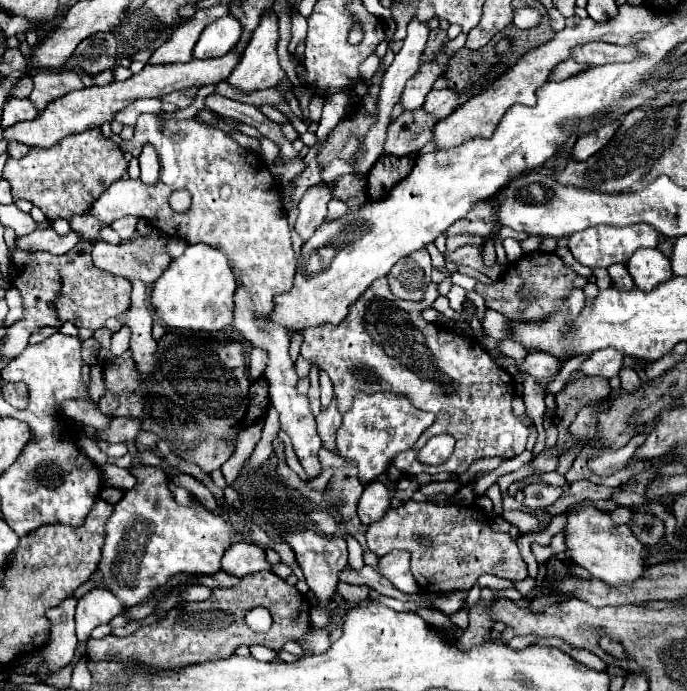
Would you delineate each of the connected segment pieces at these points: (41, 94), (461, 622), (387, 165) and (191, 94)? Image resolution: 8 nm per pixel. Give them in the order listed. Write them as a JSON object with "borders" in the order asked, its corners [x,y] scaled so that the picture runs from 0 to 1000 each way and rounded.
{"borders":[[[[63,101],[48,110],[48,133],[45,133],[45,148],[54,156],[54,168],[66,159],[66,153],[106,130],[118,130],[121,119],[112,104],[106,101]]],[[[674,877],[674,880],[671,880],[671,883],[665,883],[662,889],[651,889],[651,894],[654,894],[665,909],[677,912],[677,909],[683,906],[683,903],[680,903],[680,900],[683,900],[683,886],[680,886],[683,880],[686,880],[686,877]]],[[[557,223],[537,246],[534,263],[549,263],[549,269],[560,275],[572,272],[578,263],[584,263],[584,258],[592,258],[604,237],[604,229],[604,223],[595,223],[590,229],[572,229],[569,223]]],[[[281,126],[275,133],[261,130],[261,133],[252,133],[252,136],[243,136],[243,139],[240,139],[240,145],[243,145],[243,148],[249,148],[249,151],[255,151],[258,156],[272,156],[272,153],[281,148],[281,142],[284,142],[290,129],[291,126]]]]}

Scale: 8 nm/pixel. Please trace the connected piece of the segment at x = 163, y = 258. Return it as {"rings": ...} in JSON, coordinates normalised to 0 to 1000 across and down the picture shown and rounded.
{"rings":[[[223,342],[223,344],[197,344],[191,350],[179,350],[179,353],[156,353],[156,350],[138,350],[135,353],[135,379],[141,388],[156,391],[167,399],[179,399],[188,405],[205,405],[214,414],[220,414],[246,385],[249,373],[240,365],[240,347],[234,342]]]}

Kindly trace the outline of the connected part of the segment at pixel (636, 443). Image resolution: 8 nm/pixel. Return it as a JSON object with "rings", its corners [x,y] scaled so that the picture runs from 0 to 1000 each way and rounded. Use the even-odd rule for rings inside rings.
{"rings":[[[939,628],[936,631],[921,631],[904,651],[895,651],[895,654],[878,654],[878,657],[869,657],[863,660],[854,671],[857,671],[857,680],[863,680],[863,686],[869,689],[889,689],[895,686],[898,680],[907,680],[916,666],[921,663],[924,651],[933,645],[933,640],[939,640]]]}

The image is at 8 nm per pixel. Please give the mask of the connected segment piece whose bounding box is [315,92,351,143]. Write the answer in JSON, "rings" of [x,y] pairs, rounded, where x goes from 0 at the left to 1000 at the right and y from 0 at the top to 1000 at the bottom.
{"rings":[[[495,133],[483,139],[486,140],[479,140],[473,145],[464,181],[459,191],[463,207],[475,201],[483,187],[501,168],[502,152],[511,152],[511,145],[504,133]]]}

